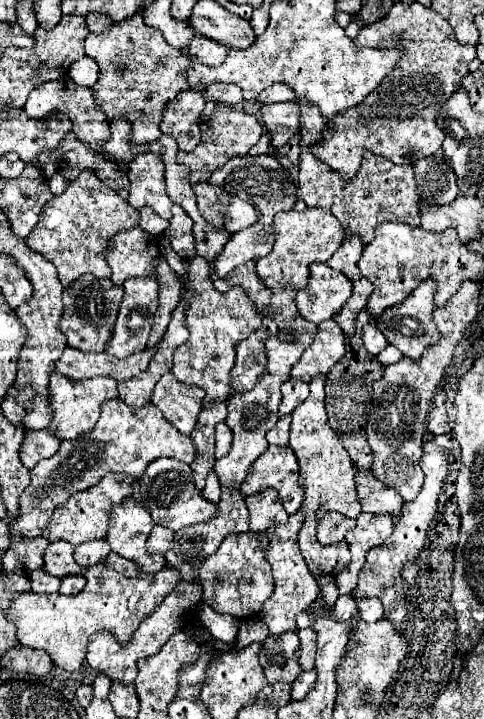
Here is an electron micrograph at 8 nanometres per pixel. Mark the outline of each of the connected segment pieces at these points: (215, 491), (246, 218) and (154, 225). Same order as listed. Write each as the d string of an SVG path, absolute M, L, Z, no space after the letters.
M209 474L209 476L207 476L207 484L205 484L205 488L203 488L203 494L205 494L209 500L213 500L215 504L219 502L221 490L219 490L219 480L217 480L215 474Z
M233 196L225 218L225 230L229 230L229 234L235 234L243 228L249 228L255 220L257 220L257 212L251 208L251 204Z
M141 208L141 220L139 220L139 228L153 234L153 236L159 236L163 234L167 228L169 228L169 222L161 216L157 216L151 208Z

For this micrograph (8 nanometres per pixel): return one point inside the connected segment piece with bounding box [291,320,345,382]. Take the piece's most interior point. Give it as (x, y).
(329, 345)

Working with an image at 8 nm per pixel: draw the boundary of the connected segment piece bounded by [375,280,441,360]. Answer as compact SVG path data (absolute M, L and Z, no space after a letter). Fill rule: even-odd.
M425 280L421 282L413 294L409 294L409 298L403 300L403 304L393 306L389 310L385 310L379 318L377 318L377 328L381 328L381 332L385 332L385 338L403 352L403 356L409 356L413 360L419 360L421 354L425 352L425 348L437 344L437 340L441 338L441 332L437 330L437 326L433 324L433 296L435 296L435 282L433 280Z

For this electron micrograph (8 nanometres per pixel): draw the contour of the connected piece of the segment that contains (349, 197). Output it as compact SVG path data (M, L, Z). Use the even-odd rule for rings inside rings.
M299 100L301 104L301 156L299 156L299 192L309 208L321 208L333 214L343 230L345 236L361 236L361 240L371 242L373 230L381 222L405 222L409 226L419 226L419 206L417 206L417 192L413 180L411 166L397 166L383 156L373 152L363 154L361 170L353 180L341 180L333 168L325 166L317 156L313 156L311 148L323 140L325 122L317 106L309 104L307 100Z

